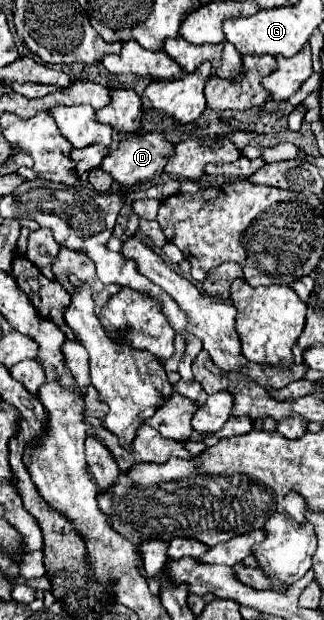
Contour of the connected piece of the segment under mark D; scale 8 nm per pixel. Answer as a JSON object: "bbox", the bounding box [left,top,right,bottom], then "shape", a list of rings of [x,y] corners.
{"bbox":[101,128,173,190],"shape":[[[155,128],[155,130],[147,132],[145,136],[129,136],[129,138],[123,138],[119,142],[119,148],[113,150],[101,162],[101,168],[105,172],[109,172],[117,184],[121,184],[125,190],[129,190],[129,188],[147,184],[149,180],[159,180],[169,154],[173,154],[173,144],[165,138],[165,134],[161,130]]]}

